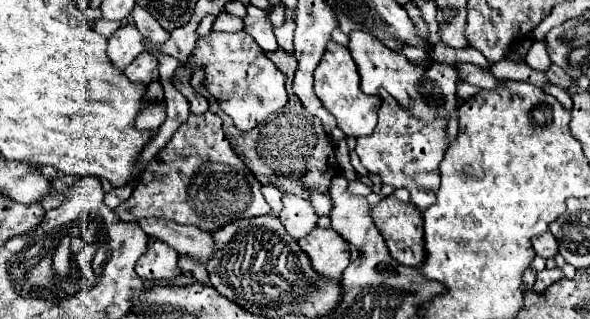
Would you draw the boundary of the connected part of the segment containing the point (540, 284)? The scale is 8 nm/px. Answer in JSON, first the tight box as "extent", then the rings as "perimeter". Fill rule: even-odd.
{"extent":[534,268,564,294],"perimeter":[[[546,268],[546,270],[538,272],[536,284],[534,284],[534,292],[536,292],[536,294],[546,292],[548,286],[552,286],[554,282],[558,282],[558,280],[562,280],[562,278],[564,278],[564,274],[562,274],[560,268],[554,268],[554,270],[548,270],[548,268]]]}

